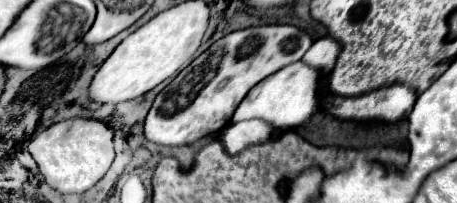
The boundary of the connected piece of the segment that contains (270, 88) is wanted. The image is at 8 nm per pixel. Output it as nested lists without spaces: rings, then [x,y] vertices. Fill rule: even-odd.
[[[302,61],[288,65],[278,73],[272,73],[270,77],[266,77],[266,81],[260,81],[258,85],[254,85],[254,89],[250,89],[250,93],[242,99],[242,103],[234,111],[232,123],[244,121],[244,119],[264,119],[276,125],[278,129],[294,129],[302,125],[302,121],[306,121],[314,111],[318,111],[320,101],[316,95],[316,87],[318,87],[316,69],[304,65]]]

